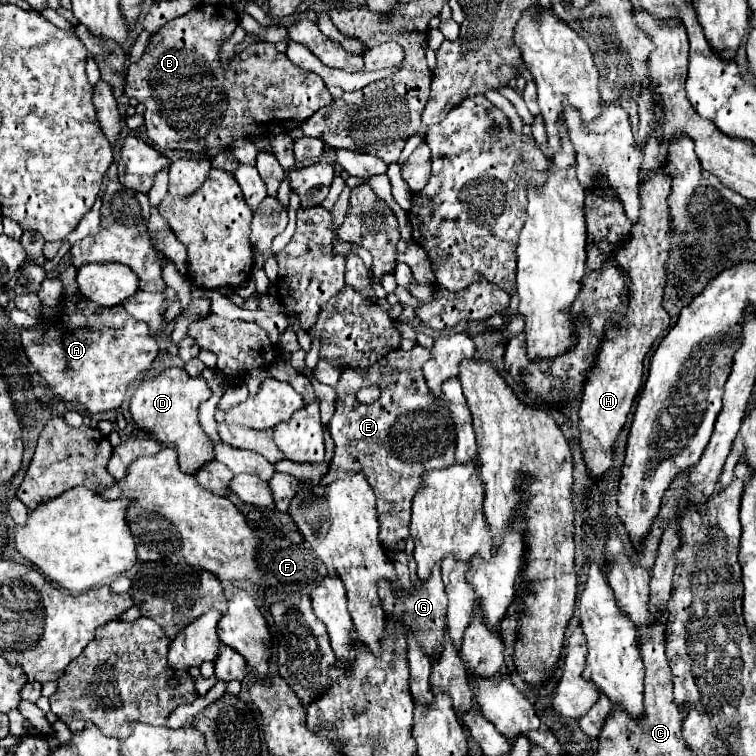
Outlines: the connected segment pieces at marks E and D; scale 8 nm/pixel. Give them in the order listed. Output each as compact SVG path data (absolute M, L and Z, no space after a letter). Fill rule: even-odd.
M415 345L411 351L393 351L381 357L377 365L369 365L369 369L345 369L335 387L337 391L337 409L329 421L329 431L335 441L335 455L329 463L329 473L323 477L323 485L341 479L351 473L365 473L369 485L377 497L377 521L381 525L381 543L385 549L403 549L409 539L409 509L411 497L419 487L419 477L429 469L443 469L455 463L455 427L447 409L441 409L435 403L433 393L425 385L425 377L421 373L421 363L429 359L429 349ZM361 379L369 379L379 385L381 395L375 403L365 405L357 401L357 391Z
M165 369L155 379L141 383L131 399L129 411L139 429L151 431L159 439L159 443L175 445L181 461L181 469L185 473L195 473L203 463L213 459L213 445L211 439L199 425L197 407L201 401L211 397L211 389L207 387L201 375L191 377L183 369Z

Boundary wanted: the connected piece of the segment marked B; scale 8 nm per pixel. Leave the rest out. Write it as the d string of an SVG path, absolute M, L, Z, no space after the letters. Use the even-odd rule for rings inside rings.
M201 3L153 33L143 57L127 67L125 95L145 105L145 127L151 143L161 149L187 151L205 147L215 157L235 137L255 139L289 133L333 101L317 73L293 65L273 43L249 45L231 61L229 69L223 69L219 47L237 23L239 17L233 7ZM237 75L245 79L241 85Z

